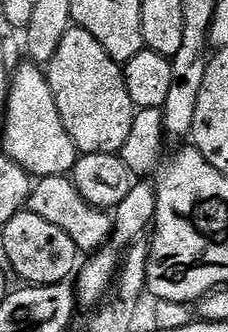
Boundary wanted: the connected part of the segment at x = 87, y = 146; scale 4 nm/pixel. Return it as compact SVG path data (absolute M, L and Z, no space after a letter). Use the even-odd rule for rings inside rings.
M63 46L47 65L47 79L57 97L57 109L78 153L117 154L131 134L135 109L127 94L122 65L102 48L69 48Z

